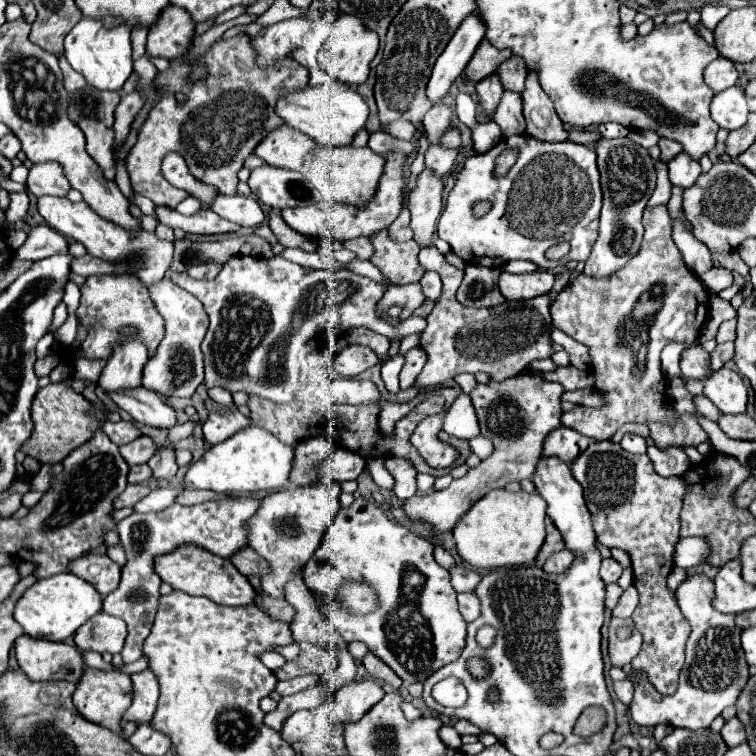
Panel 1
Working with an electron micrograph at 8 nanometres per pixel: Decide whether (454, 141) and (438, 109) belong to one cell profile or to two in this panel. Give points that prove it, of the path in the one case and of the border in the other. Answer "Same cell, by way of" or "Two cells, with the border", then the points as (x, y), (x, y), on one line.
Two cells, with the border (436, 145), (437, 140), (440, 139), (440, 137), (444, 135), (446, 131), (448, 131), (448, 127), (451, 123)

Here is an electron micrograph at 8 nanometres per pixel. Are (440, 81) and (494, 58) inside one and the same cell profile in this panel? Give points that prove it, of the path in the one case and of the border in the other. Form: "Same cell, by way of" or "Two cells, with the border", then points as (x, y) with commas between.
Two cells, with the border (463, 76), (467, 64), (473, 58), (481, 42), (486, 39)

